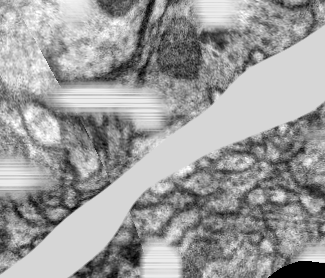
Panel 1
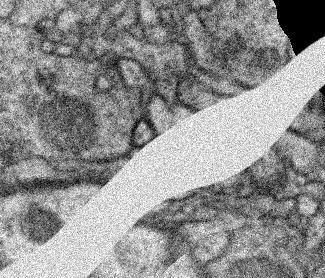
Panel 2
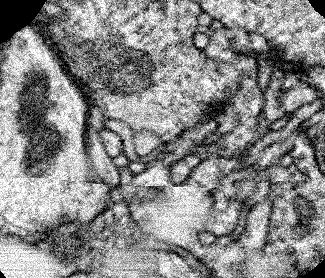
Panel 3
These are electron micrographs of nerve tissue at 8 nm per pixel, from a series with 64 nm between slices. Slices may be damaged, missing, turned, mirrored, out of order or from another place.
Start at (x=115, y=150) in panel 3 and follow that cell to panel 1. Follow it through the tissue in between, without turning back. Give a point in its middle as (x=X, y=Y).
(x=127, y=81)

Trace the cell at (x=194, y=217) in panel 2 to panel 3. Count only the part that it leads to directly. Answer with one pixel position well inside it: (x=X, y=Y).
(x=103, y=163)

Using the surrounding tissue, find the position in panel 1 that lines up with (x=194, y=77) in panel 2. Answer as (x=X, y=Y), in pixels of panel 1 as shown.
(x=195, y=210)

